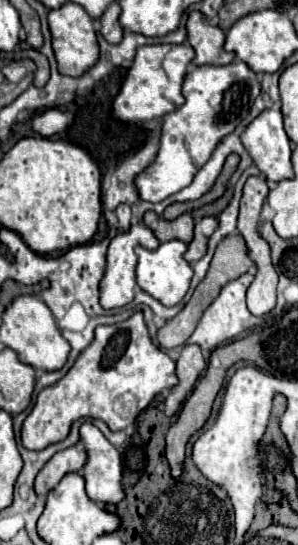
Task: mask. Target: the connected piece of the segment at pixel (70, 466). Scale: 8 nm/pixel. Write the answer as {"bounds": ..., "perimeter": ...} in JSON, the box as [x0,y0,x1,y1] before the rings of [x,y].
{"bounds":[34,445,86,497],"perimeter":[[[74,445],[64,451],[58,451],[36,475],[36,481],[34,481],[36,493],[46,497],[66,473],[82,471],[84,465],[86,465],[86,449],[82,445]]]}

